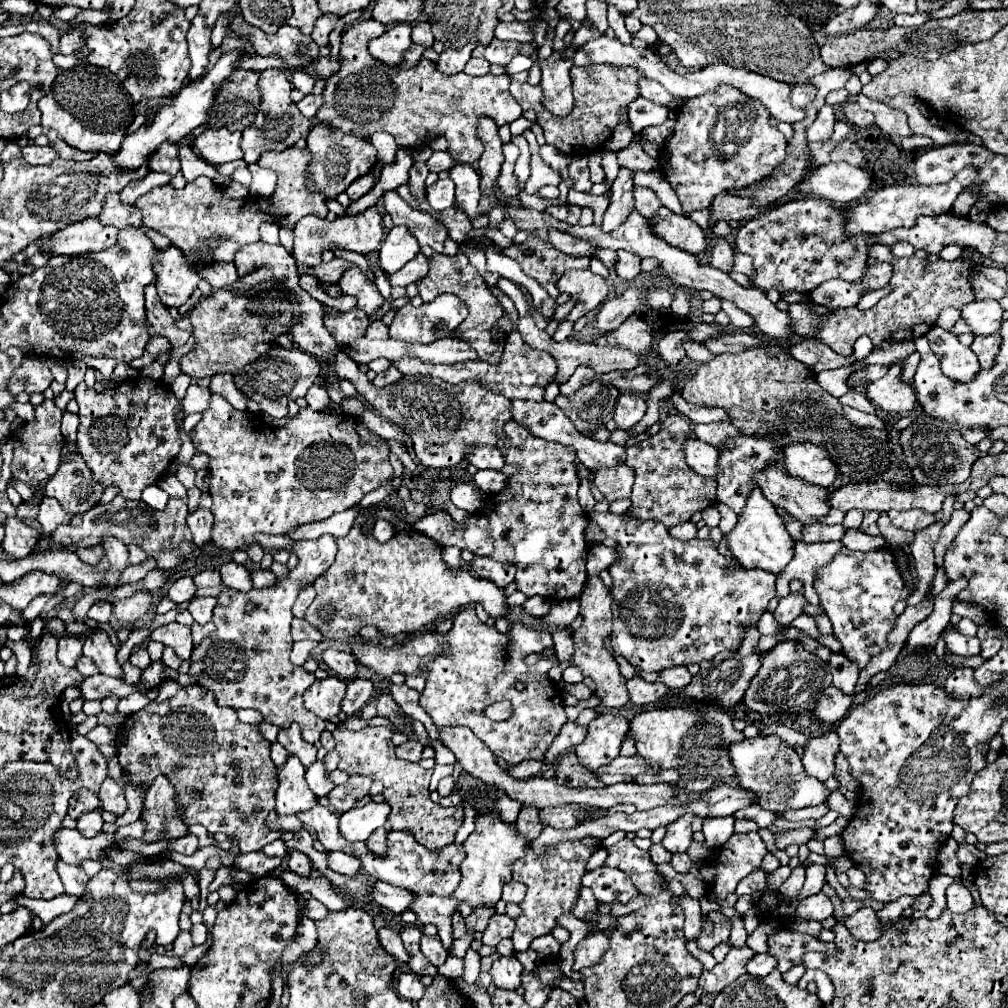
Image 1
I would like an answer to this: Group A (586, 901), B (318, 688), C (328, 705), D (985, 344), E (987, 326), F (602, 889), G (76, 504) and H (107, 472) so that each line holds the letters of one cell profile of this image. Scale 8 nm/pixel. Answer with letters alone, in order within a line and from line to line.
A
B C
D
E
F
G
H

